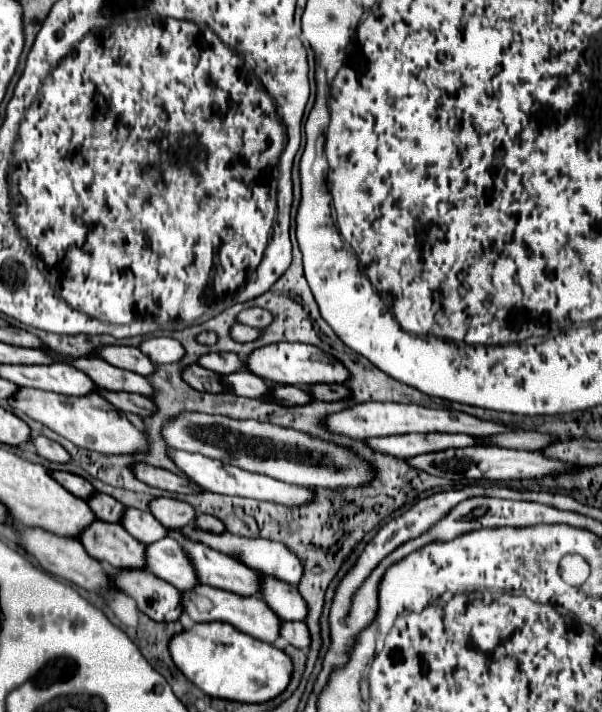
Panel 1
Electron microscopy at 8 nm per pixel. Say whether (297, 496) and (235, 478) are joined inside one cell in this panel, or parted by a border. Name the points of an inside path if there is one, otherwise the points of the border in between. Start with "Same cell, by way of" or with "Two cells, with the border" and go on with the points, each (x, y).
Same cell, by way of (266, 485)

